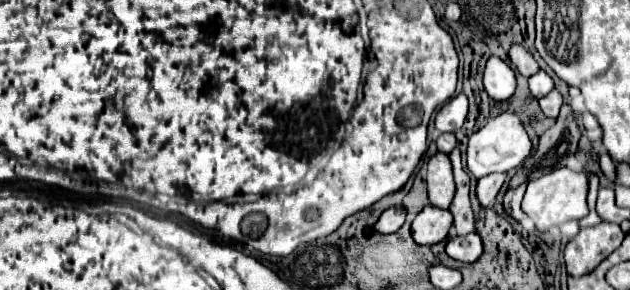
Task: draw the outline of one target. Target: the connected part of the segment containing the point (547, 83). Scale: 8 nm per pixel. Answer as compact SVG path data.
M544 71L536 73L534 77L530 77L528 83L530 83L530 91L532 91L532 95L536 99L540 99L542 95L548 95L554 89L554 79L550 75L546 75Z

